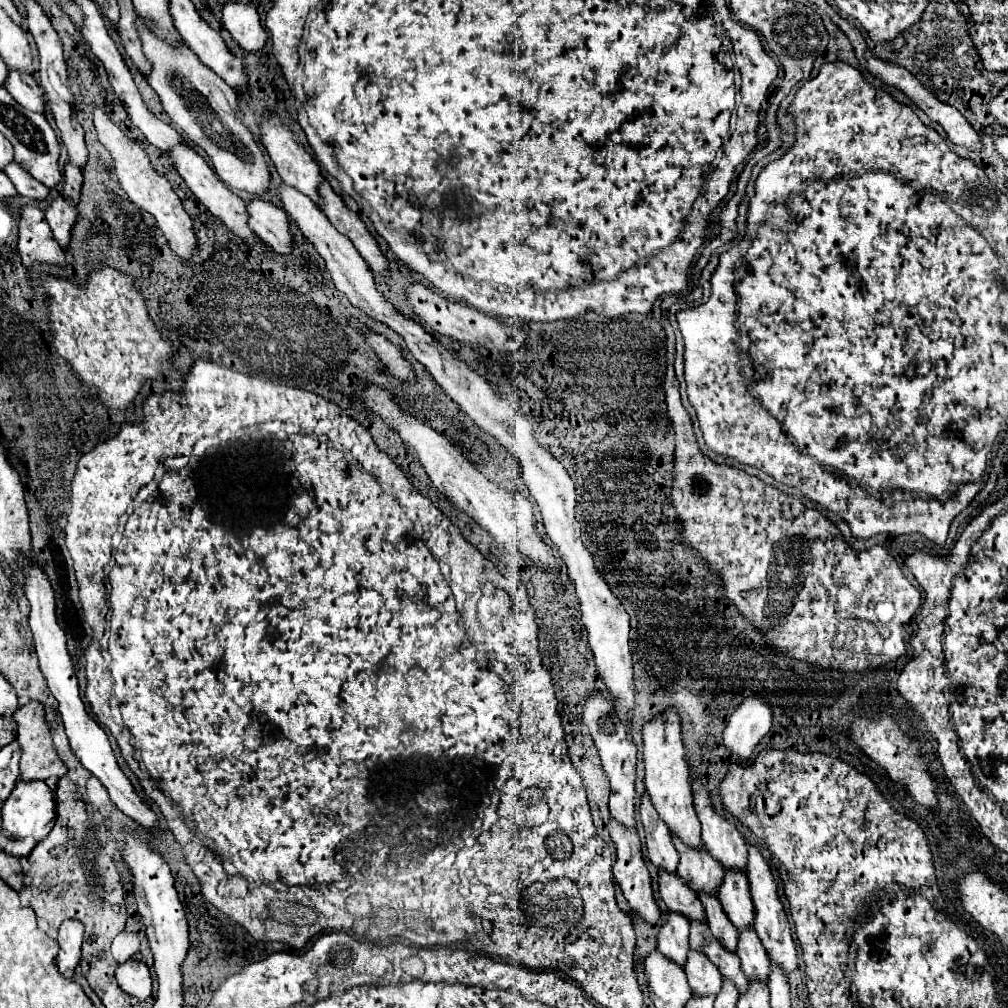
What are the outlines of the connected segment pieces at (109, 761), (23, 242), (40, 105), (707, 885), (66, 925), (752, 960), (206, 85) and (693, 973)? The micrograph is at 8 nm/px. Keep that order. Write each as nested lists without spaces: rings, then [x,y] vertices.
[[[33,558],[33,566],[29,566],[29,574],[25,574],[25,596],[29,600],[31,612],[29,612],[29,628],[33,632],[35,638],[35,650],[39,656],[39,666],[43,676],[47,678],[49,690],[51,694],[59,700],[59,710],[61,710],[61,718],[65,722],[65,732],[69,736],[71,742],[71,750],[73,754],[79,758],[79,762],[107,788],[113,804],[131,820],[135,820],[139,826],[147,828],[151,836],[159,834],[159,816],[151,810],[151,806],[145,802],[145,798],[141,798],[133,784],[129,782],[129,778],[123,774],[123,770],[119,768],[109,738],[103,732],[103,728],[87,714],[85,704],[79,696],[79,684],[77,684],[77,676],[67,652],[67,638],[65,632],[59,628],[57,618],[55,618],[55,598],[53,598],[53,588],[49,586],[49,578],[45,578],[45,574],[41,574],[41,566],[37,566],[37,560]]]
[[[27,206],[21,212],[19,222],[19,254],[23,260],[25,270],[31,270],[35,262],[51,264],[51,266],[65,266],[65,252],[53,238],[49,224],[45,222],[45,214],[35,208]]]
[[[9,72],[9,78],[5,82],[5,88],[9,90],[9,94],[27,110],[45,114],[45,98],[43,98],[43,90],[37,86],[35,78],[23,72]]]
[[[671,832],[671,838],[679,852],[677,874],[695,892],[703,890],[703,892],[717,894],[725,876],[725,870],[721,870],[721,864],[713,862],[713,856],[707,850],[701,850],[701,854],[697,854],[697,850],[689,850],[689,846],[681,846],[681,842],[677,842],[677,836],[673,832]]]
[[[65,920],[59,928],[59,956],[57,956],[57,966],[59,972],[75,970],[75,966],[81,960],[81,942],[83,942],[83,930],[85,926],[77,920]]]
[[[741,930],[737,934],[737,956],[741,958],[741,968],[747,978],[757,978],[767,982],[769,978],[769,956],[761,946],[755,930]]]
[[[137,18],[137,28],[141,32],[143,50],[153,64],[153,70],[147,78],[149,86],[159,94],[161,104],[173,124],[187,134],[187,140],[191,140],[211,158],[217,176],[231,190],[243,190],[255,196],[267,194],[271,186],[271,172],[265,162],[261,144],[255,142],[253,134],[241,120],[235,90],[225,84],[213,70],[203,66],[187,46],[171,48],[159,40],[141,18]]]
[[[689,948],[689,958],[685,962],[685,974],[689,980],[689,986],[695,994],[719,994],[721,990],[721,974],[717,974],[717,966],[705,958],[705,954],[695,954],[693,948]]]

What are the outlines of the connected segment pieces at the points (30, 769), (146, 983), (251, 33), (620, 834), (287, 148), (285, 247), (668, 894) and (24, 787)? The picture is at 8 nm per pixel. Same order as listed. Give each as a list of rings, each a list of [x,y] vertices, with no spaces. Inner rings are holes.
[[[27,702],[23,708],[19,708],[15,712],[15,720],[19,724],[19,732],[17,732],[17,742],[23,748],[23,756],[21,756],[21,780],[47,780],[51,776],[61,778],[63,774],[67,774],[67,766],[63,764],[63,760],[57,756],[57,750],[53,746],[51,740],[51,732],[49,732],[49,722],[45,720],[45,706],[41,702]]]
[[[127,960],[125,964],[119,964],[117,968],[117,982],[121,986],[121,990],[125,990],[127,994],[145,1000],[151,996],[151,974],[145,962],[141,960]]]
[[[229,2],[223,8],[223,24],[243,50],[257,52],[267,42],[267,32],[263,30],[257,8],[253,4]]]
[[[611,818],[609,834],[611,834],[615,850],[617,850],[617,860],[615,860],[615,866],[613,866],[613,876],[615,876],[617,884],[621,886],[621,890],[623,890],[623,896],[629,900],[631,908],[637,910],[645,918],[645,922],[657,924],[661,912],[659,912],[659,906],[655,904],[655,898],[653,898],[651,876],[649,876],[647,864],[643,860],[643,850],[641,850],[641,840],[639,840],[637,828],[627,828],[627,826],[623,826],[623,824],[619,824],[617,820]]]
[[[265,118],[261,122],[261,144],[265,146],[267,154],[271,156],[281,180],[289,186],[293,186],[295,190],[299,190],[301,194],[309,196],[319,208],[321,208],[321,196],[319,196],[319,186],[323,182],[323,174],[319,170],[319,164],[305,152],[305,148],[301,144],[295,142],[291,130],[287,126],[283,126],[283,122],[279,118]]]
[[[261,198],[247,202],[249,226],[279,254],[289,256],[293,250],[293,236],[289,230],[289,218],[281,208],[275,208],[271,202]]]
[[[659,870],[659,894],[663,902],[675,910],[685,914],[689,920],[705,920],[705,910],[697,894],[677,878],[677,874],[665,874],[665,870]]]
[[[19,780],[1,808],[1,822],[3,822],[3,830],[11,838],[31,836],[35,840],[43,840],[55,824],[55,792],[45,782],[21,782]]]

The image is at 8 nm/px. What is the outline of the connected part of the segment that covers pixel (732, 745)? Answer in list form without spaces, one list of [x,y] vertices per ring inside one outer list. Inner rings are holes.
[[[757,696],[745,698],[741,706],[731,714],[723,732],[723,742],[739,758],[741,764],[751,758],[759,740],[769,732],[771,718],[771,708]]]

